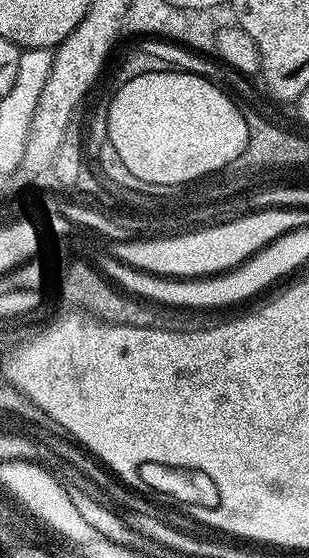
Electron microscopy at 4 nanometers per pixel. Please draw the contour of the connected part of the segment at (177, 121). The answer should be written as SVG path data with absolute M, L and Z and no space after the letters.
M144 76L144 80L128 84L124 92L113 91L110 98L112 101L109 102L106 112L106 119L110 122L110 142L116 144L120 156L124 156L127 168L132 168L134 178L144 176L144 180L153 181L188 180L189 176L197 176L209 172L209 169L216 169L222 161L230 158L230 154L236 153L238 146L242 146L244 141L244 120L237 116L235 106L228 104L228 100L224 100L224 96L220 96L220 92L212 88L212 84L204 84L204 80L192 80L192 76Z

